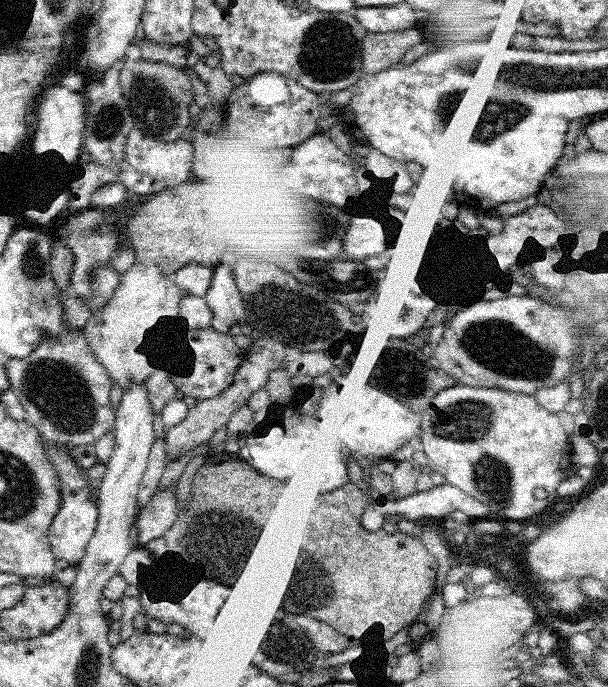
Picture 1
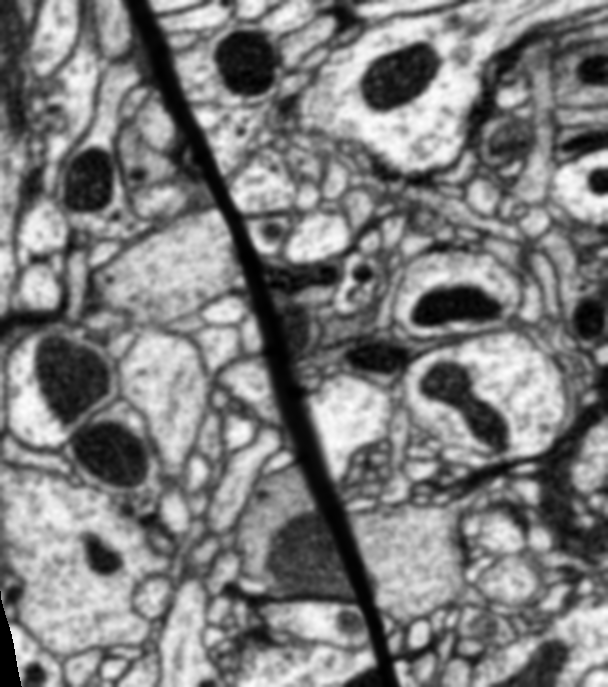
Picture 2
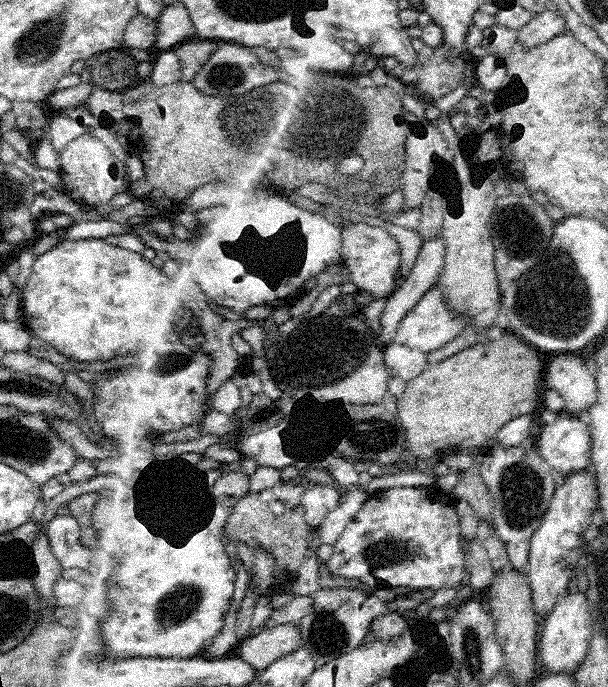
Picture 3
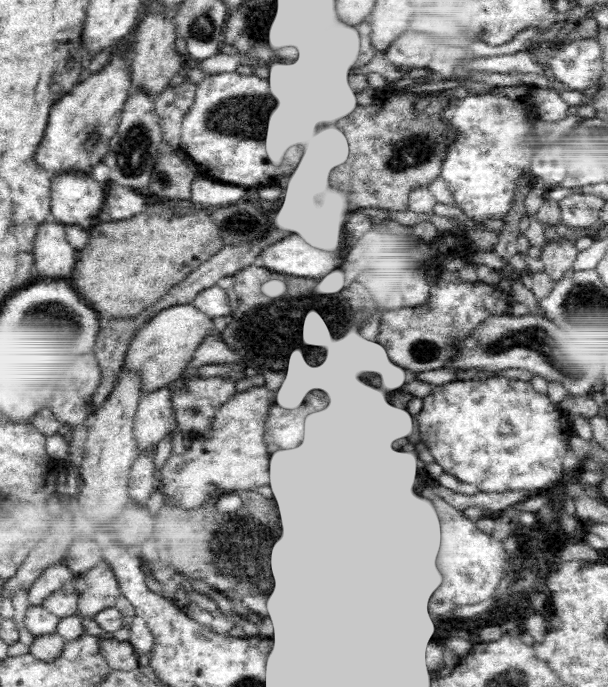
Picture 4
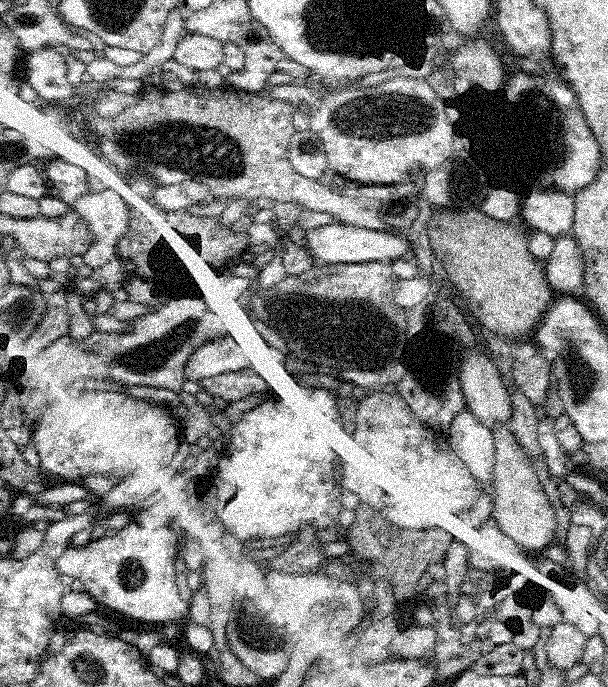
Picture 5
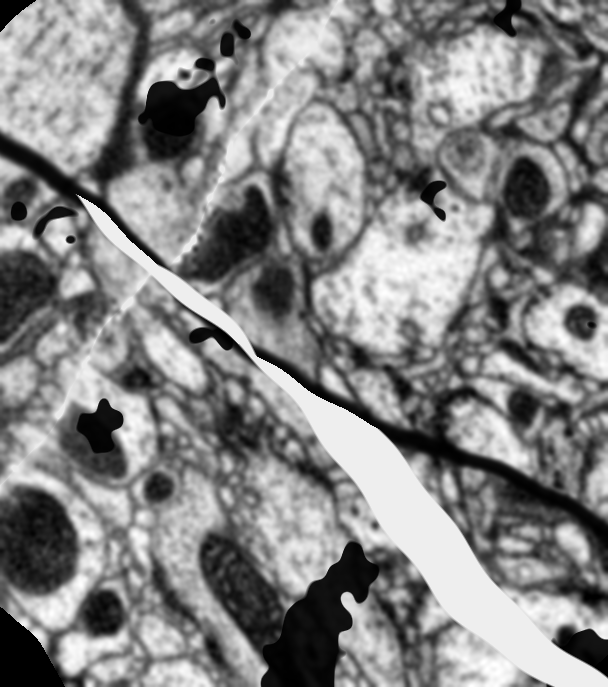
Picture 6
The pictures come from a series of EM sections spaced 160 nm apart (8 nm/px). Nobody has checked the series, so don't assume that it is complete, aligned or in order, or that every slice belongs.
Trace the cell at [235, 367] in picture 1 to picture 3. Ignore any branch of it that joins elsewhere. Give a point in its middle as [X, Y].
[372, 254]

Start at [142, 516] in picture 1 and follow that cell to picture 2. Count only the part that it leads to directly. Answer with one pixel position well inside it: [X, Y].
[226, 566]

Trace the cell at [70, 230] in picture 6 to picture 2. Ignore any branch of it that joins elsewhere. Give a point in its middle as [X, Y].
[43, 229]

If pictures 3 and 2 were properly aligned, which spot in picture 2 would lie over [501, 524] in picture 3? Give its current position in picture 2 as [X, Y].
[120, 157]

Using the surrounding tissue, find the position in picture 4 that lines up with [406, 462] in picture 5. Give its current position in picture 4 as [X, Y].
[210, 462]

